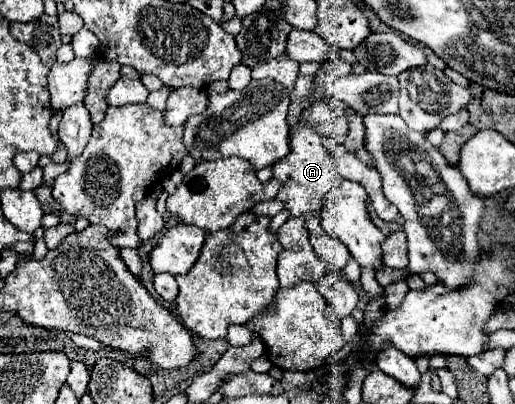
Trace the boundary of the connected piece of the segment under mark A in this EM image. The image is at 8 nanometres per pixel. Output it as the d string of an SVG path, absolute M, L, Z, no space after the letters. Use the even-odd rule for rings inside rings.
M300 118L290 142L290 154L278 160L278 164L274 166L274 178L284 182L276 198L284 202L284 210L290 212L290 218L320 210L326 192L342 184L342 176L338 176L338 172L334 170L334 162L330 160L330 154L322 148L322 138Z

